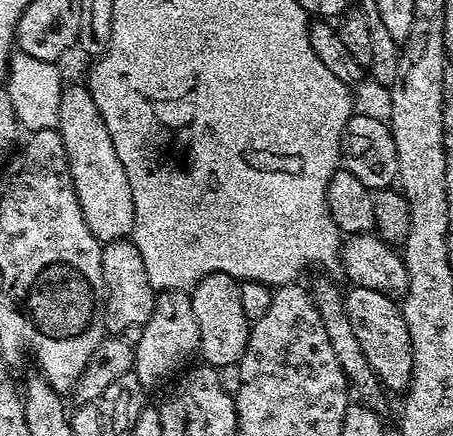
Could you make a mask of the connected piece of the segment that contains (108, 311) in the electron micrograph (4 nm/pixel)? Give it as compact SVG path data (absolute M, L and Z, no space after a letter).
M131 237L112 238L101 245L102 276L104 277L104 325L112 332L135 331L147 324L158 291L150 284L146 276L146 267L142 264L142 255L132 242Z

